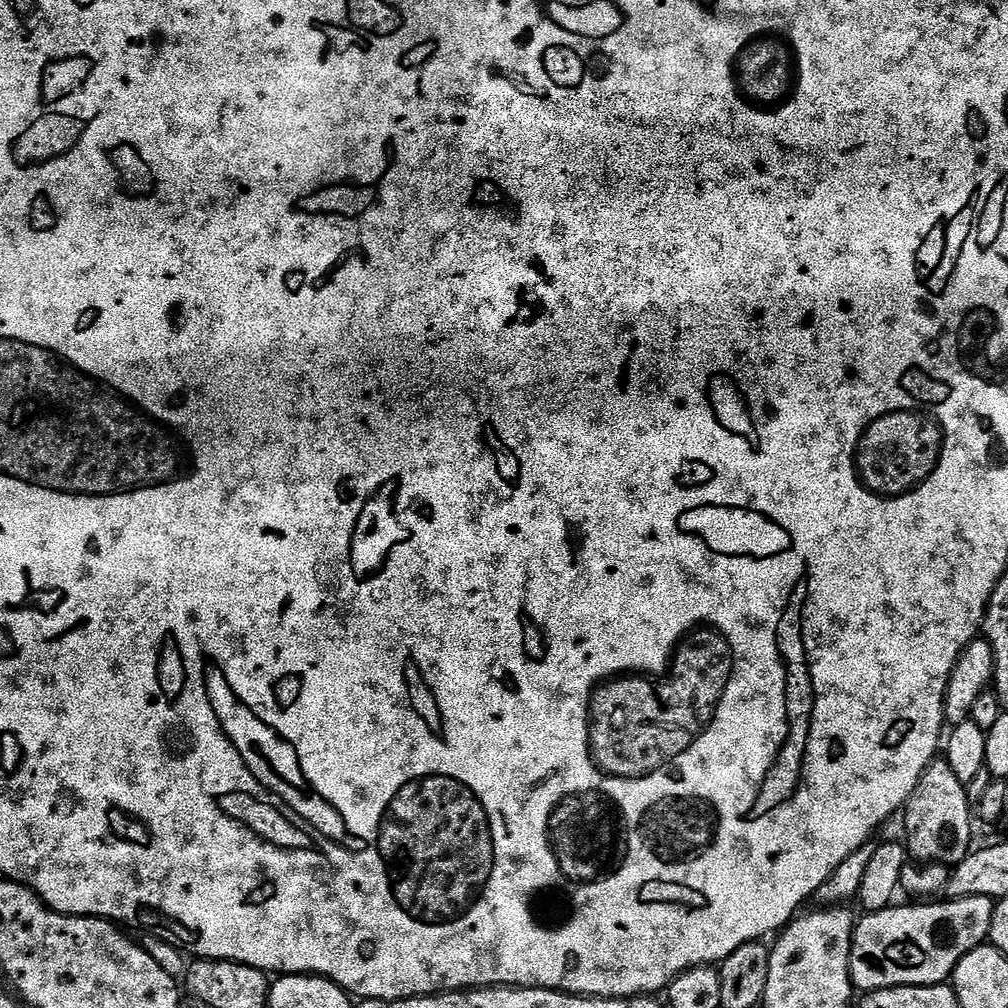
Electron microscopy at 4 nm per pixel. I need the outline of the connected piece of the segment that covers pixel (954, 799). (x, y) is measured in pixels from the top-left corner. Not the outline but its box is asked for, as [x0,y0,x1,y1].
[902,758,974,866]

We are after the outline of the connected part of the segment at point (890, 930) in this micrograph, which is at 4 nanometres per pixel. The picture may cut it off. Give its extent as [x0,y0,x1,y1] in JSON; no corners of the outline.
[848,896,996,994]

